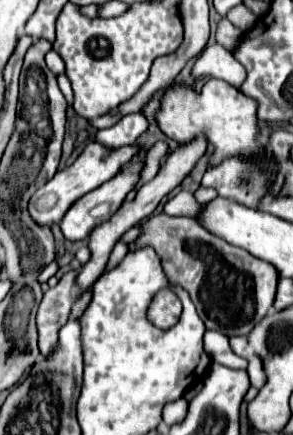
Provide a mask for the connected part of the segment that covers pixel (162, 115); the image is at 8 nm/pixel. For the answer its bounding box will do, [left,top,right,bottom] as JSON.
[154,79,262,165]

